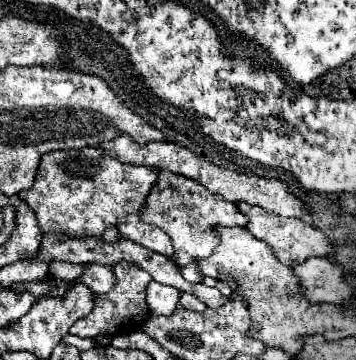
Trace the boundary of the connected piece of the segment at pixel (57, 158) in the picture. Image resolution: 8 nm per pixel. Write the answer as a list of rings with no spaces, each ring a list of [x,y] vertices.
[[[101,147],[51,151],[41,157],[33,187],[29,191],[21,191],[19,197],[35,211],[39,227],[45,233],[103,235],[107,227],[115,227],[121,235],[145,245],[147,249],[171,257],[173,243],[169,235],[155,225],[143,223],[139,217],[157,177],[157,169],[125,165],[111,155],[105,155]]]

